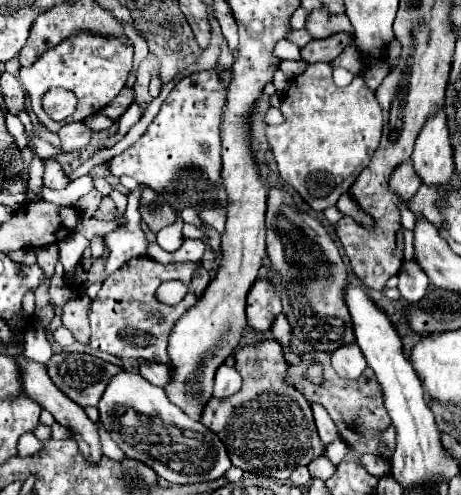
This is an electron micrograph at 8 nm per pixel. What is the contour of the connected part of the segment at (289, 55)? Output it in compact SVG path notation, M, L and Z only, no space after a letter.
M285 39L277 41L277 45L275 45L275 51L273 51L273 53L275 53L275 57L277 57L277 59L293 59L293 61L301 59L299 49L297 49L293 43L285 41Z

